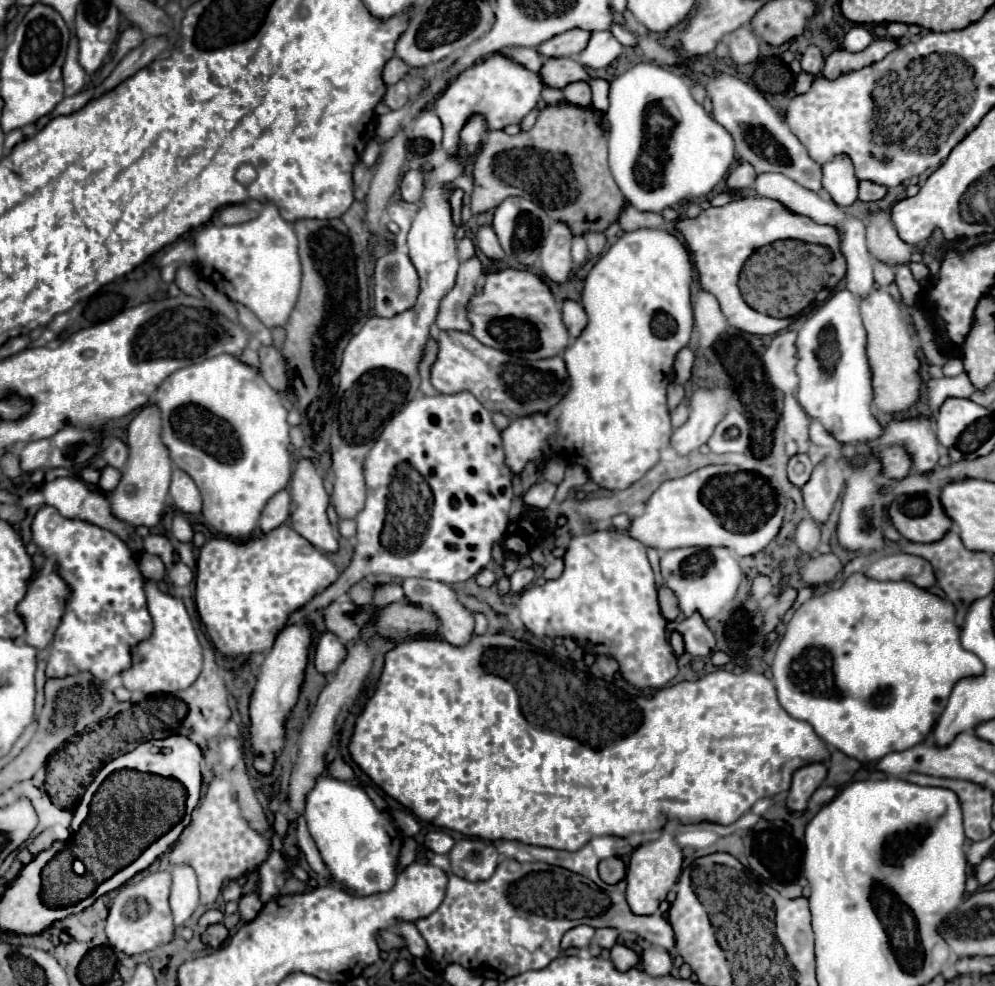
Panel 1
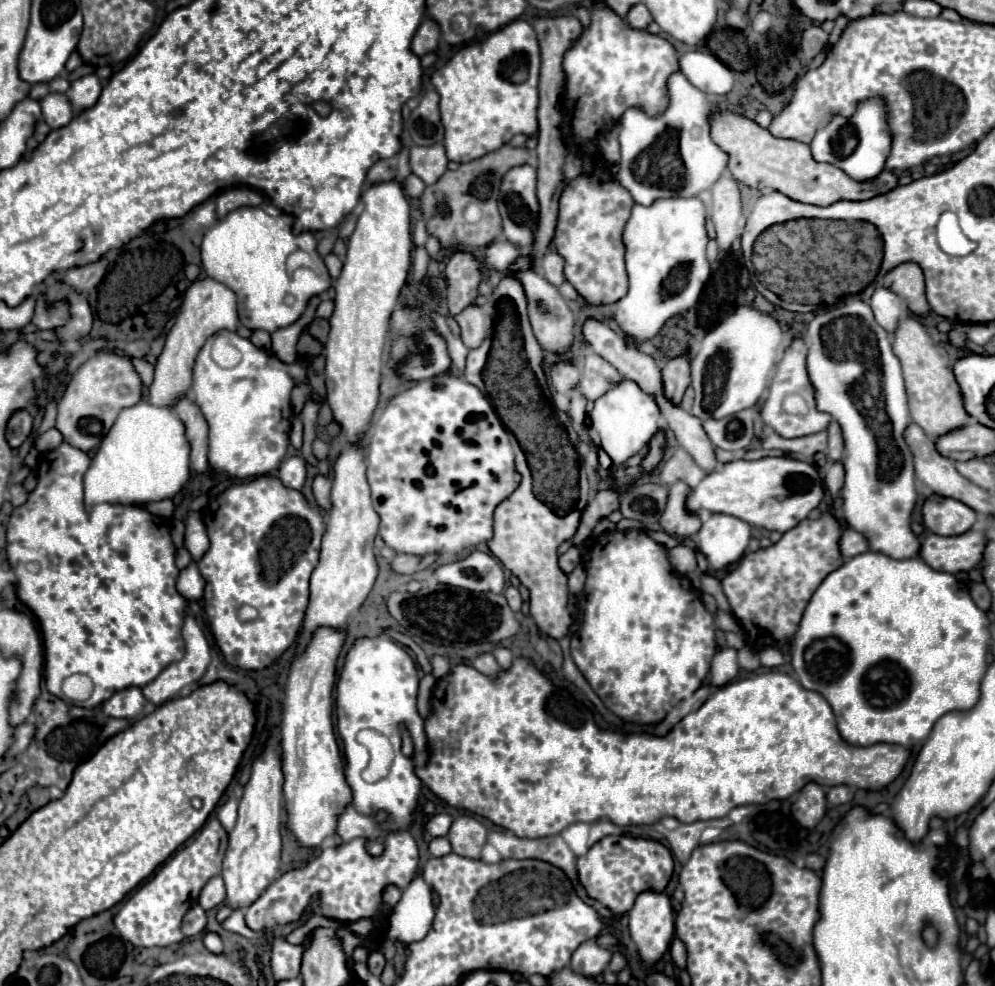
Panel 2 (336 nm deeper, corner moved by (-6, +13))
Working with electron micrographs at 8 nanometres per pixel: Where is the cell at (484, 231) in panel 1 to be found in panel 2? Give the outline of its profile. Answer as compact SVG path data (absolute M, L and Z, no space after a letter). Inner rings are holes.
M522 270L522 272L516 272L516 276L524 284L526 298L528 298L528 318L542 350L552 354L566 354L574 344L574 324L576 324L570 306L566 306L566 300L560 296L558 288L554 288L548 280L544 280L534 270Z

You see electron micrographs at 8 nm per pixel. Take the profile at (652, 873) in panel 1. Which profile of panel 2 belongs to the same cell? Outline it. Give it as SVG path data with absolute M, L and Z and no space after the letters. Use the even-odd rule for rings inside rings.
M642 892L628 914L628 930L644 966L654 966L674 938L674 916L666 894Z

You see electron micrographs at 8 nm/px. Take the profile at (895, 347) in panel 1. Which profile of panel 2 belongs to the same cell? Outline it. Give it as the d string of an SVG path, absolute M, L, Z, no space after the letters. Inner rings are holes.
M910 316L900 322L898 330L894 332L892 346L894 346L894 354L902 364L910 418L928 434L928 438L936 440L952 430L958 430L960 426L966 426L970 416L964 410L964 398L952 374L948 352L942 344L936 344L930 338L930 334L916 316Z

